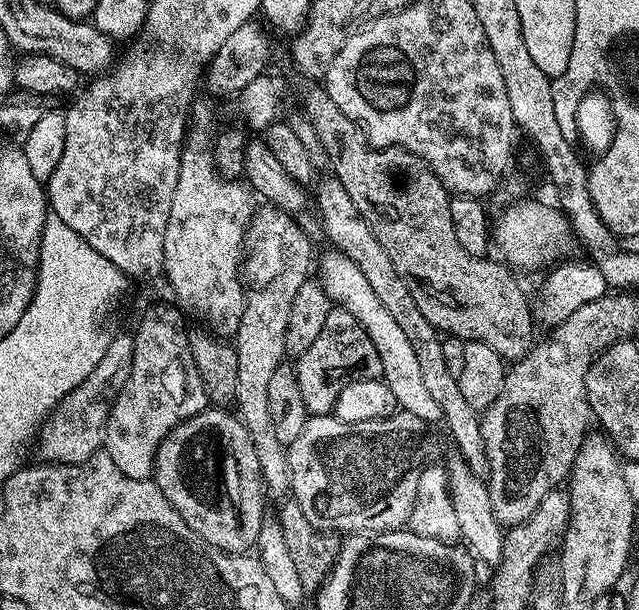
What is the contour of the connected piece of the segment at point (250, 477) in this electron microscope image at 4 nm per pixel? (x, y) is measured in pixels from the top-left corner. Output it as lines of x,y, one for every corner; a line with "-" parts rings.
209,406
204,412
175,426
175,430
171,430
159,446
152,479
159,490
163,490
167,502
175,506
183,522
187,522
187,526
191,526
191,530
195,530
195,534
211,546
230,554
245,554
256,545
261,525
267,520
265,485
261,483
261,467
253,439
232,411
221,406

